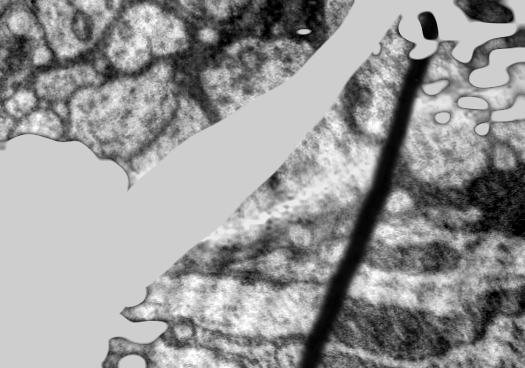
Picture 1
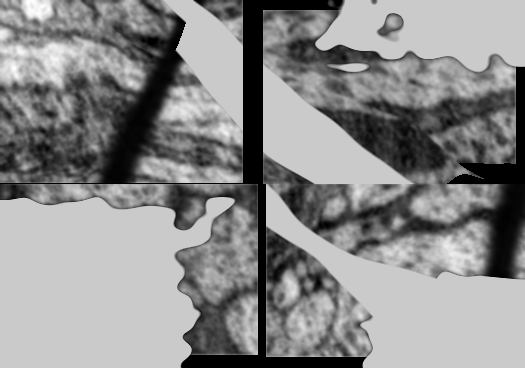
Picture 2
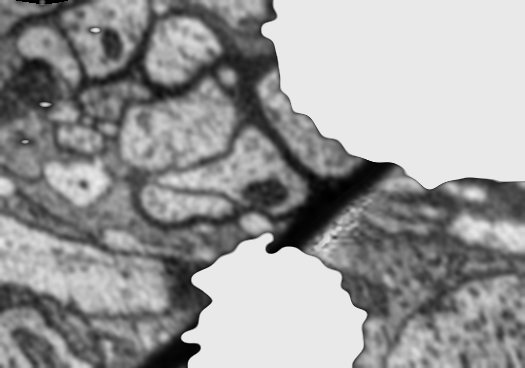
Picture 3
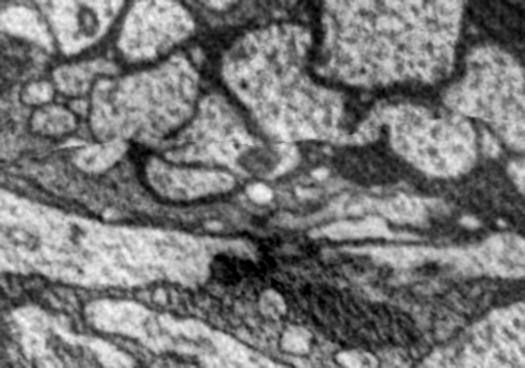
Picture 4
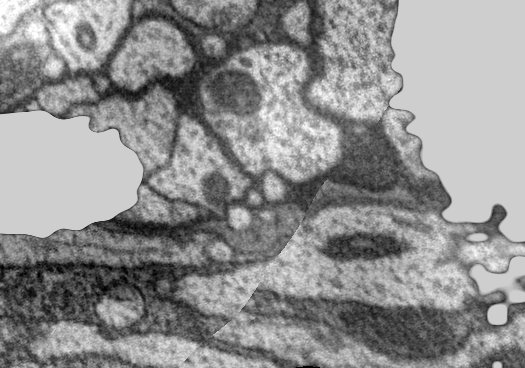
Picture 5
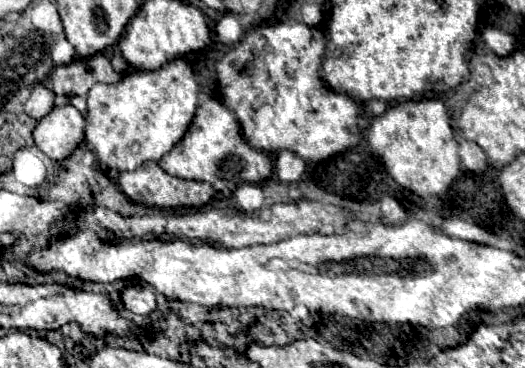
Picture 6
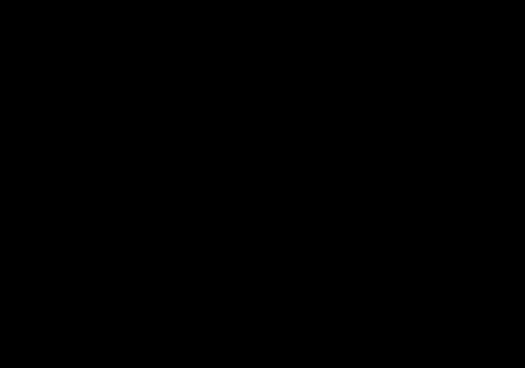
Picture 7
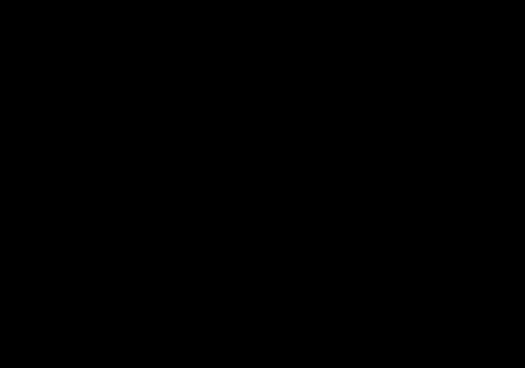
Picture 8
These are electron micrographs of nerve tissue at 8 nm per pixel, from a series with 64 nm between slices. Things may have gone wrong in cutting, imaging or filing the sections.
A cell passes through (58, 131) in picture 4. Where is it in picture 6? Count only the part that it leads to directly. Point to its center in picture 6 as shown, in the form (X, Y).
(62, 131)

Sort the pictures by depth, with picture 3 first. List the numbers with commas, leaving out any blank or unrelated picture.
3, 4, 1, 6, 2, 5

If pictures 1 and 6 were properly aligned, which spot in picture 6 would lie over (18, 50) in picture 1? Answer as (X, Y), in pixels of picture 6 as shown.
(39, 45)

